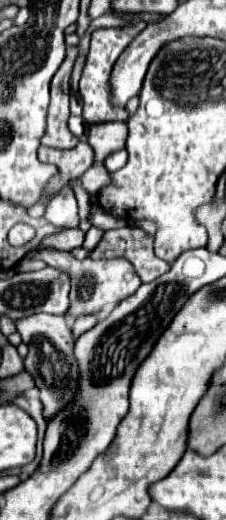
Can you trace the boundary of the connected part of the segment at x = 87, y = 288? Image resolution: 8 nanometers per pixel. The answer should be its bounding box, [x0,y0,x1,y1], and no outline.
[29,248,141,318]

